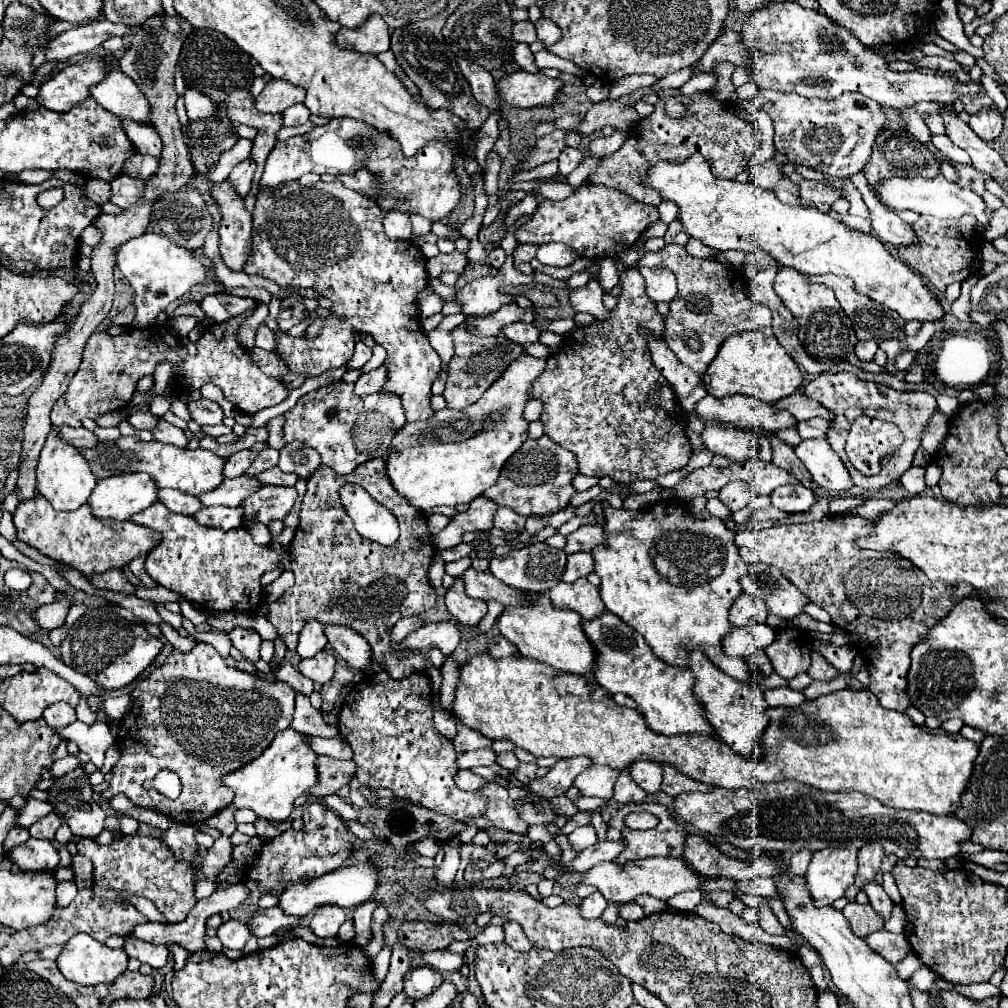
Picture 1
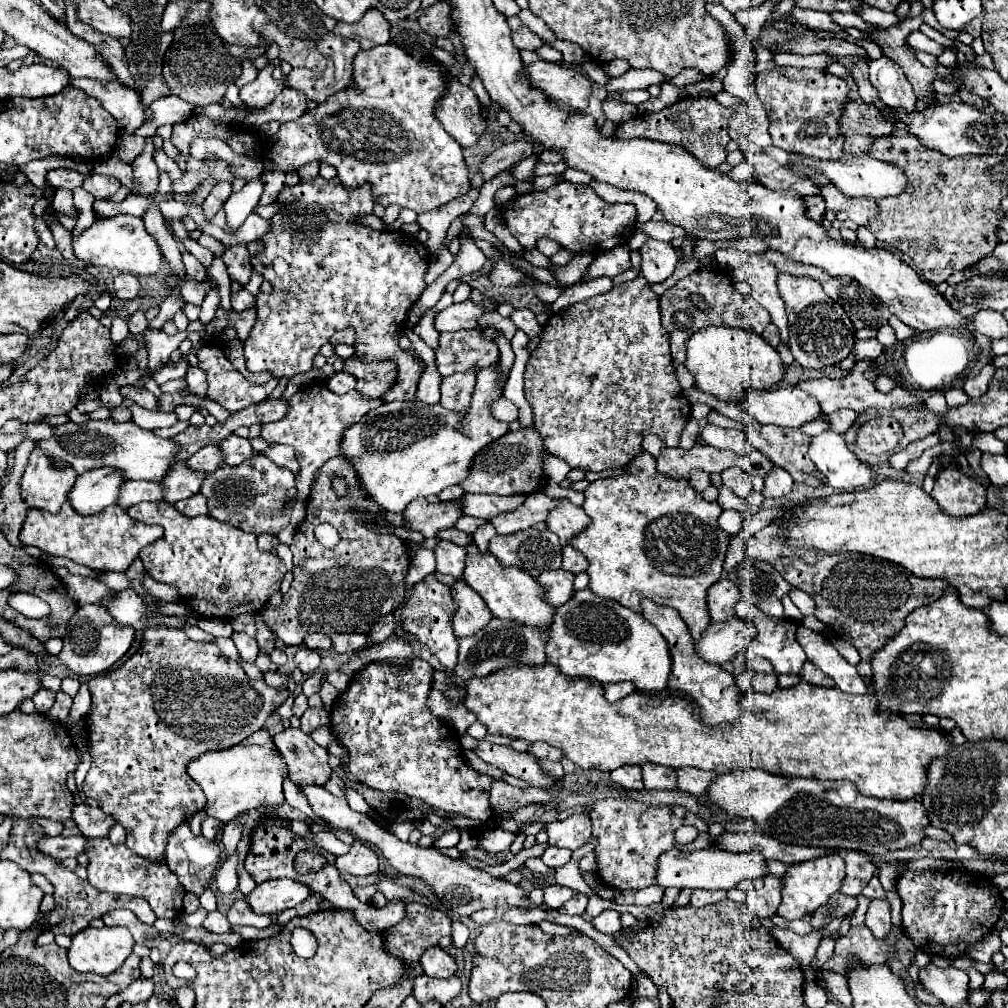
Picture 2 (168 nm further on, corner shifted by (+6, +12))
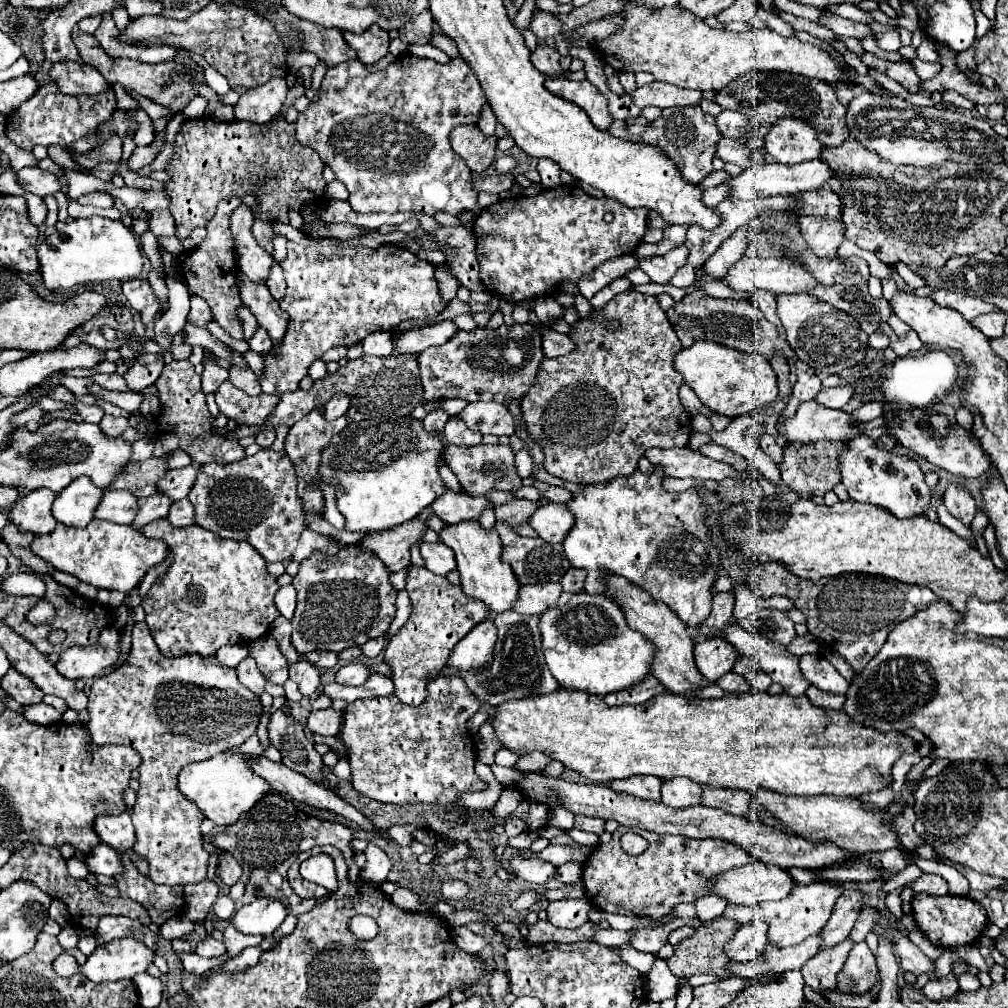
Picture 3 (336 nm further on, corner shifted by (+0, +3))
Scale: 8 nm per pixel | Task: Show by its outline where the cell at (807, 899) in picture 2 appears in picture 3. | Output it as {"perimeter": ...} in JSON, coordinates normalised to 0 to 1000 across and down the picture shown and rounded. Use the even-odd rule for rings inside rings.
{"perimeter":[[[808,875],[802,879],[792,877],[786,887],[774,895],[756,895],[752,899],[748,899],[748,907],[756,913],[760,913],[762,917],[762,937],[768,937],[770,940],[782,940],[782,938],[790,938],[796,933],[800,933],[806,927],[812,927],[815,923],[815,919],[821,915],[827,895],[831,893],[831,889],[835,887],[835,881],[819,877],[819,875]]]}

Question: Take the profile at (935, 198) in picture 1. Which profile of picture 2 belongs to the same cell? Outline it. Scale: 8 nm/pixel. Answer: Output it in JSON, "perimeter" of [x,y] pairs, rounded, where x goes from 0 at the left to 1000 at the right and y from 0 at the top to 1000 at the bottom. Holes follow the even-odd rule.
{"perimeter":[[[784,154],[784,164],[790,172],[796,172],[798,176],[804,176],[802,168],[813,168],[825,180],[825,184],[835,188],[841,195],[861,195],[861,197],[889,195],[889,193],[897,191],[897,188],[901,184],[899,172],[893,166],[881,164],[881,160],[873,160],[873,158],[867,158],[867,156],[837,154],[831,160],[812,160],[812,158],[806,158],[806,156],[796,156],[796,160],[790,162],[790,156]]]}

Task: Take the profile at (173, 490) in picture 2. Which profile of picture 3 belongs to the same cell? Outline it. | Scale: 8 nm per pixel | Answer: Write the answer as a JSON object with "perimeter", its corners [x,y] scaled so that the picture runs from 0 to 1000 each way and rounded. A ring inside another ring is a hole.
{"perimeter":[[[153,490],[153,492],[147,492],[147,494],[139,494],[137,496],[137,510],[135,510],[135,514],[129,522],[133,526],[141,526],[141,522],[149,520],[151,516],[165,514],[169,500],[171,500],[169,494],[163,492],[163,490]]]}

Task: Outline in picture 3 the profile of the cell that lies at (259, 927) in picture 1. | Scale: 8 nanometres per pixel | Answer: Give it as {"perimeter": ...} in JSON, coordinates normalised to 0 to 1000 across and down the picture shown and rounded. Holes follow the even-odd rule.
{"perimeter":[[[230,917],[222,923],[222,938],[228,950],[234,950],[240,946],[242,940],[246,938],[256,938],[260,935],[260,929],[244,929],[240,925],[236,925]]]}

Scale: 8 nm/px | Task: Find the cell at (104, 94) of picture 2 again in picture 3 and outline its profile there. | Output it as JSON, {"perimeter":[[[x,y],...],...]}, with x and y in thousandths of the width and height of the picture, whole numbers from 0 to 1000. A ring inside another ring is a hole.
{"perimeter":[[[54,62],[48,69],[50,77],[63,93],[99,93],[109,83],[87,63],[81,62]]]}

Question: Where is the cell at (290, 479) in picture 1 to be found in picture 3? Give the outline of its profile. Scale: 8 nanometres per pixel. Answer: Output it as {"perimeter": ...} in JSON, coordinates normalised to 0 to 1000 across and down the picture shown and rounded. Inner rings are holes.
{"perimeter":[[[177,357],[171,361],[165,361],[161,373],[155,379],[157,391],[159,391],[159,411],[155,413],[155,419],[161,429],[175,431],[179,437],[179,444],[188,450],[190,456],[196,460],[204,458],[234,458],[242,454],[242,444],[226,437],[220,431],[212,429],[212,413],[204,405],[204,391],[200,391],[198,373],[192,369],[192,363],[187,357]]]}

